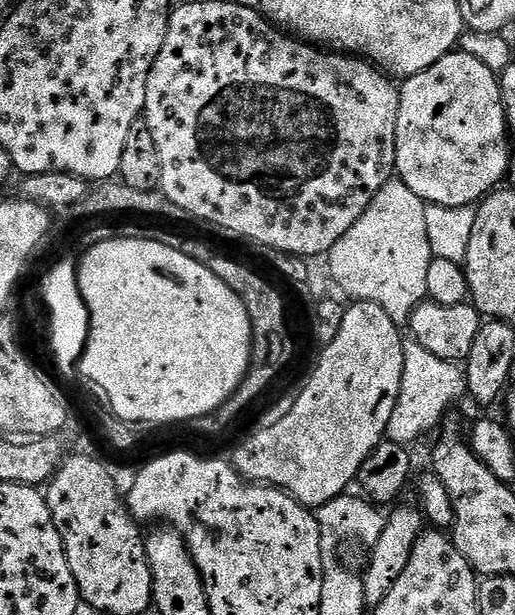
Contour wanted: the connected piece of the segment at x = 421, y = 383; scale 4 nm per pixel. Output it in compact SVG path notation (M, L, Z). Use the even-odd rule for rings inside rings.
M414 341L404 342L403 352L405 369L401 373L401 393L393 409L393 417L389 417L386 438L393 443L412 445L411 443L417 442L422 435L429 434L435 426L436 430L444 422L451 403L467 395L467 377L459 363L433 357L429 349Z

